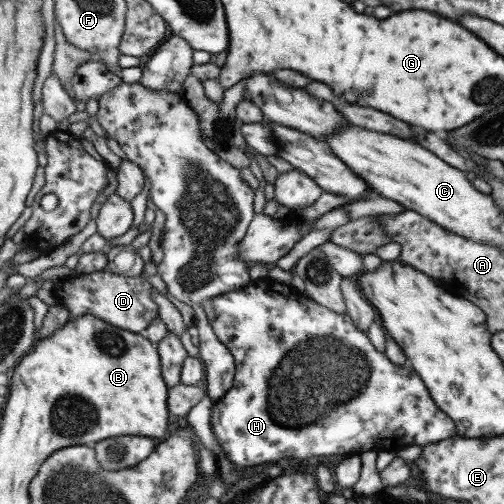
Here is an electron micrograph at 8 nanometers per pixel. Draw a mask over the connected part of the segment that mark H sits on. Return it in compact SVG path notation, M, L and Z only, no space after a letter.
M268 277L260 280L259 286L247 286L239 291L226 293L210 300L207 303L207 312L220 340L235 353L236 362L239 365L235 386L216 403L212 425L214 425L218 441L224 446L224 451L228 452L232 461L240 467L260 466L260 464L268 464L268 462L286 460L286 458L304 460L310 456L332 456L332 454L349 456L368 451L397 453L410 444L418 444L424 448L427 444L438 443L457 434L454 420L446 416L444 412L440 412L440 408L436 408L437 404L432 400L428 387L424 385L424 381L412 367L408 364L405 366L394 364L384 353L378 351L368 339L367 333L355 324L347 312L337 313L331 308L313 301L306 293L294 286L274 282L272 278Z

